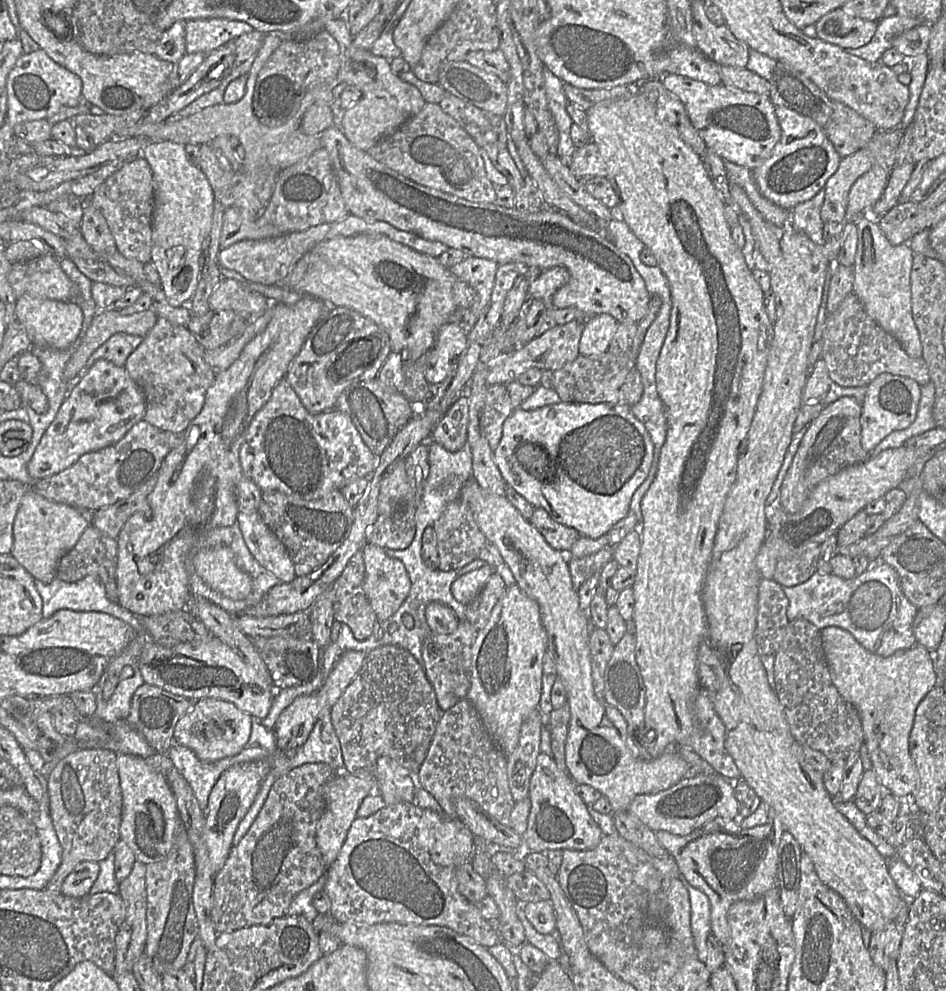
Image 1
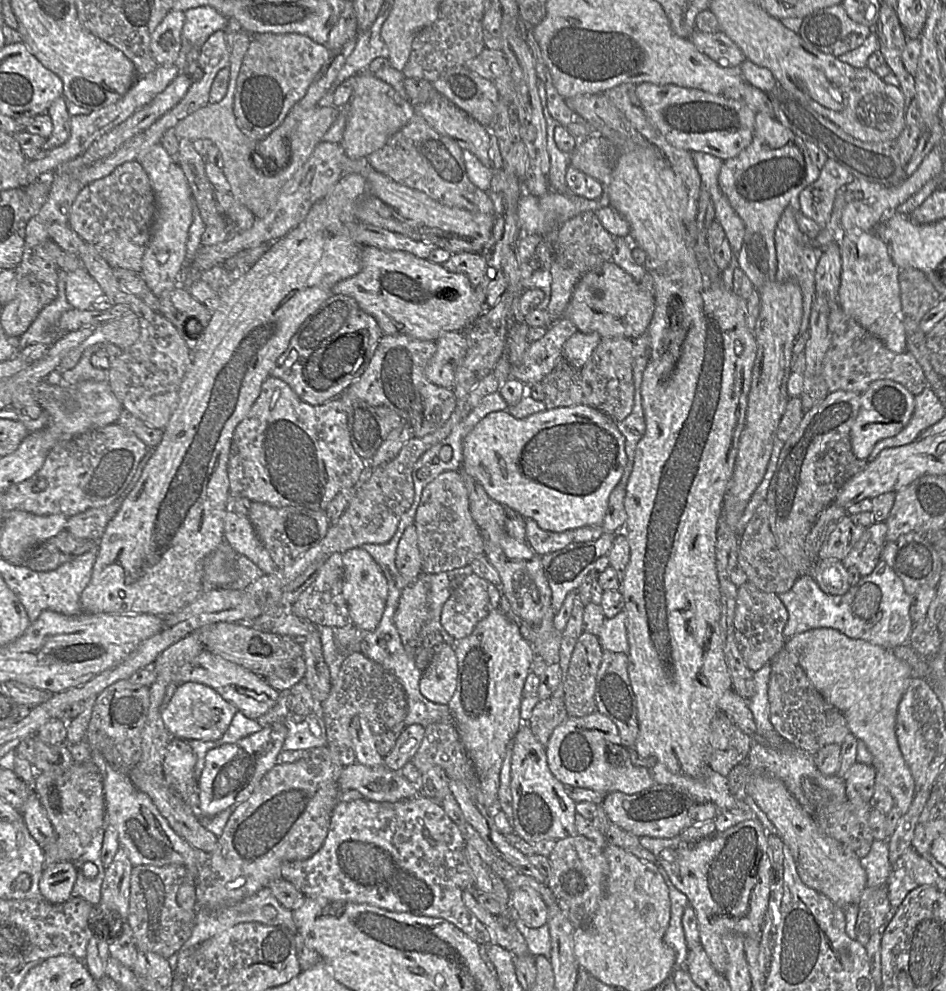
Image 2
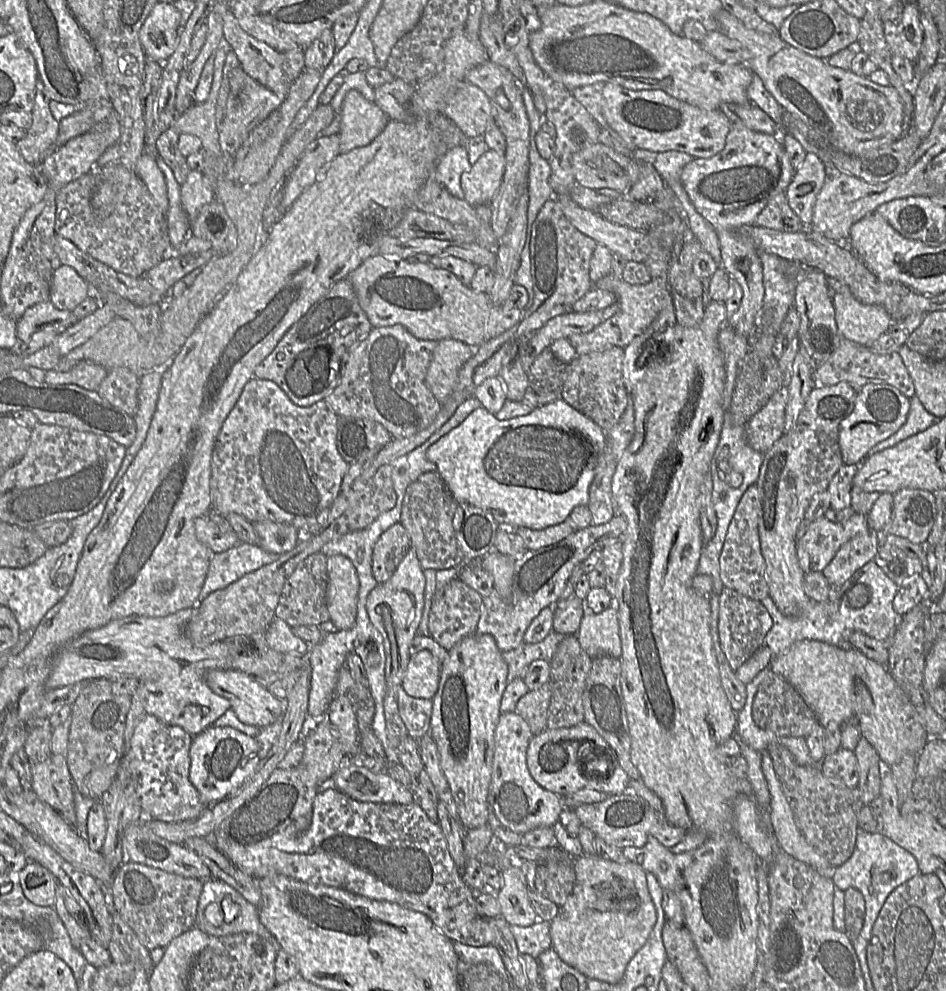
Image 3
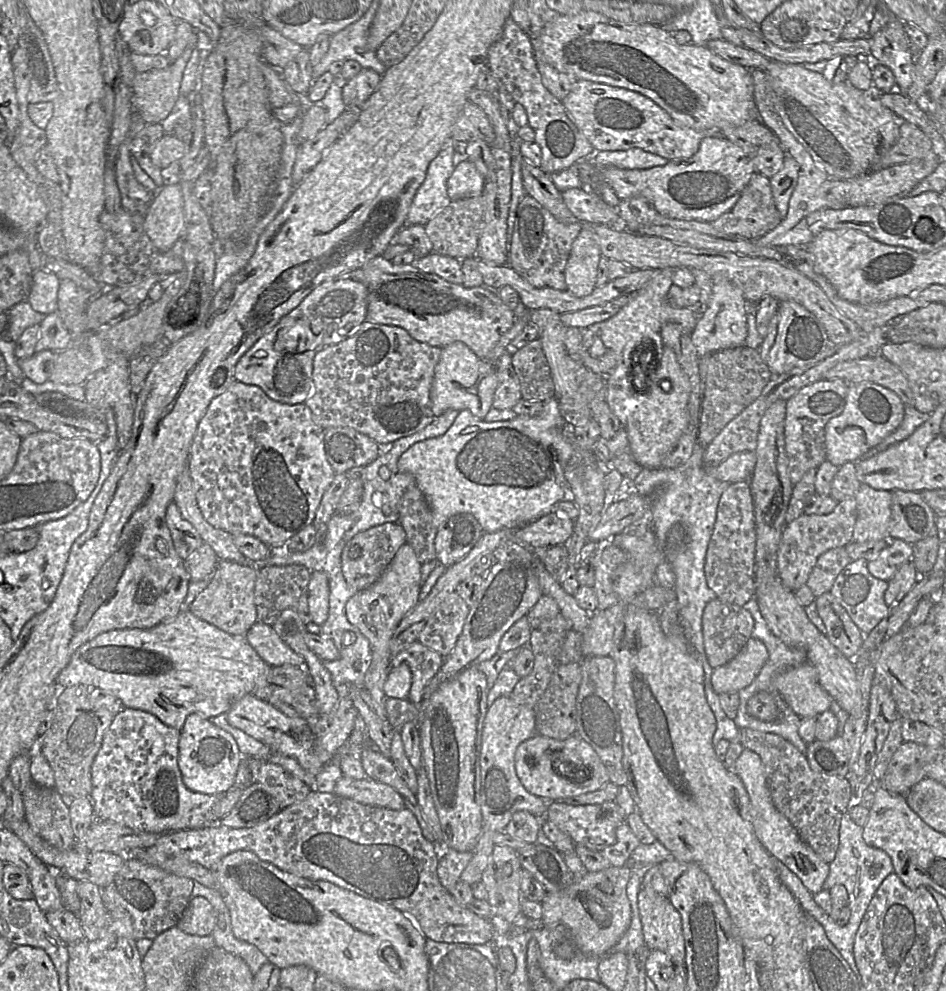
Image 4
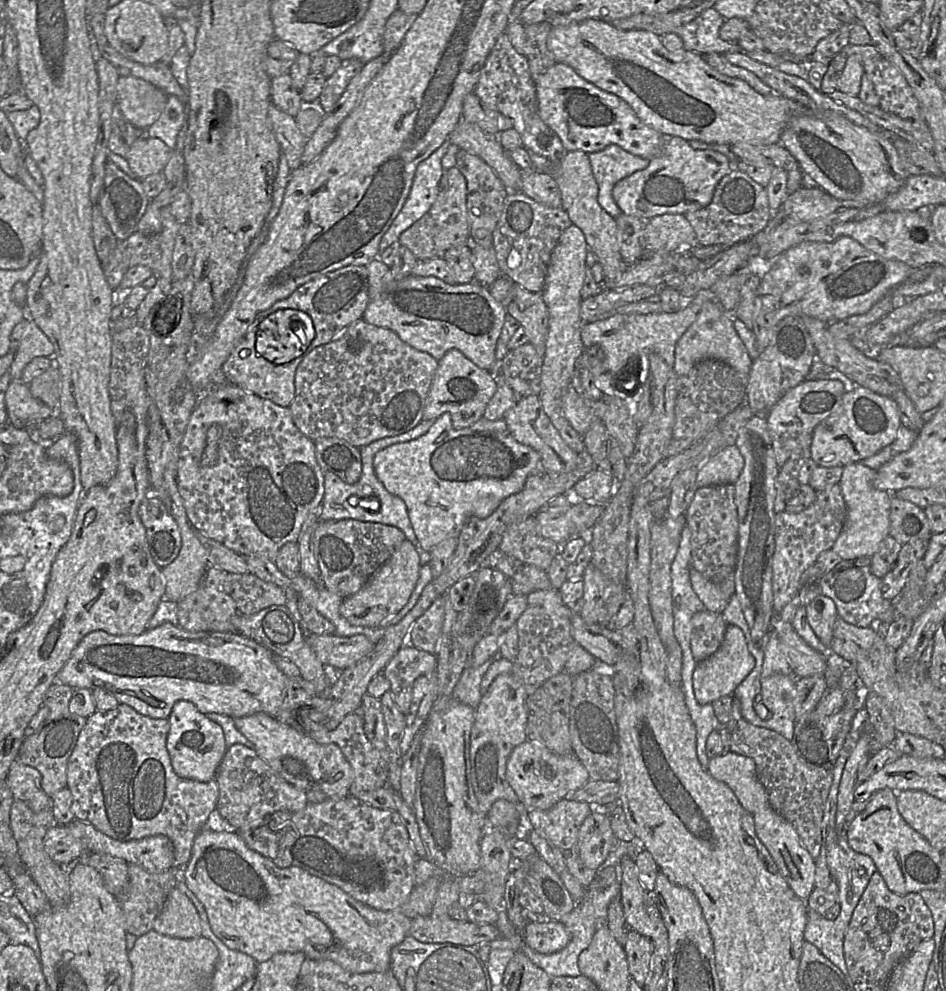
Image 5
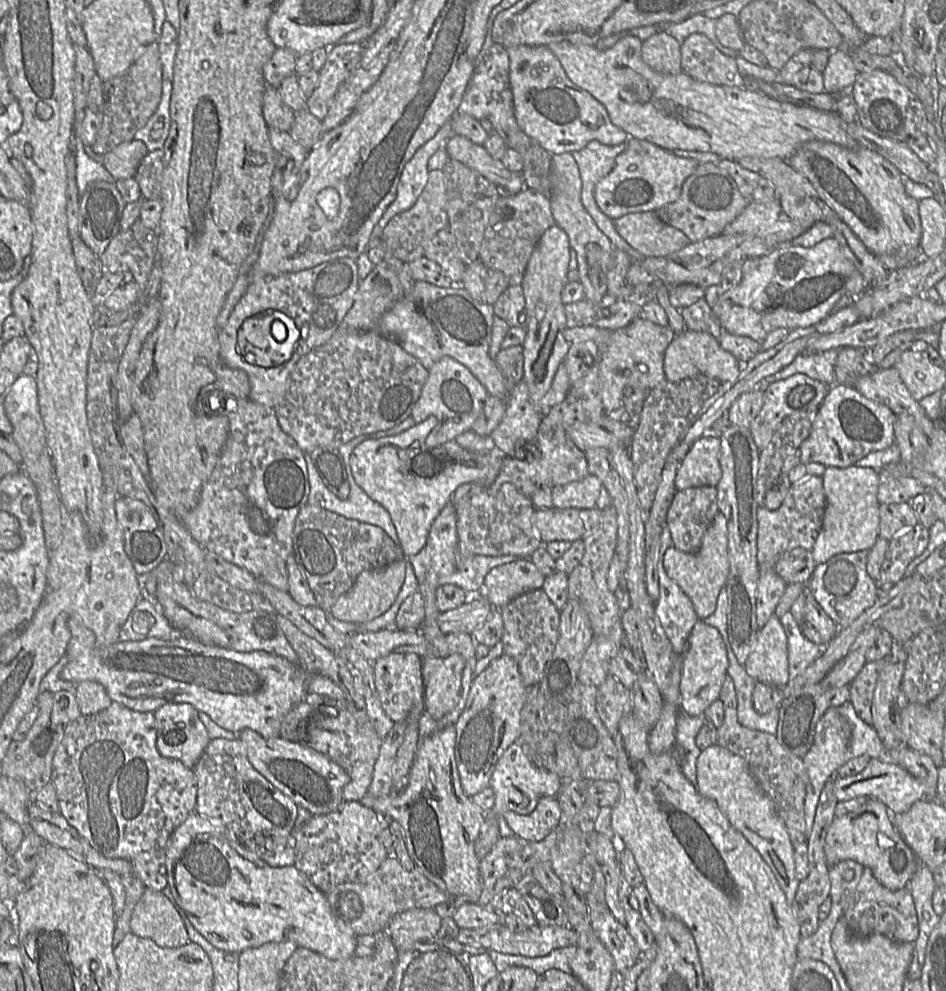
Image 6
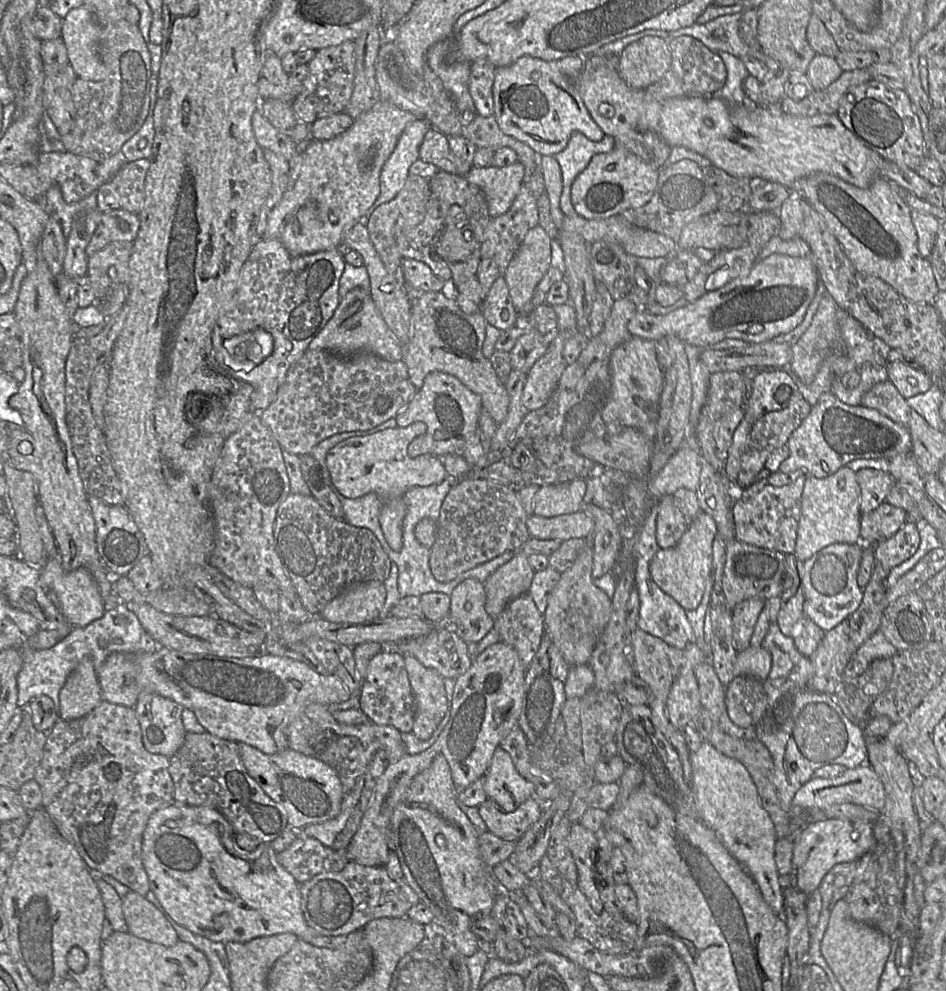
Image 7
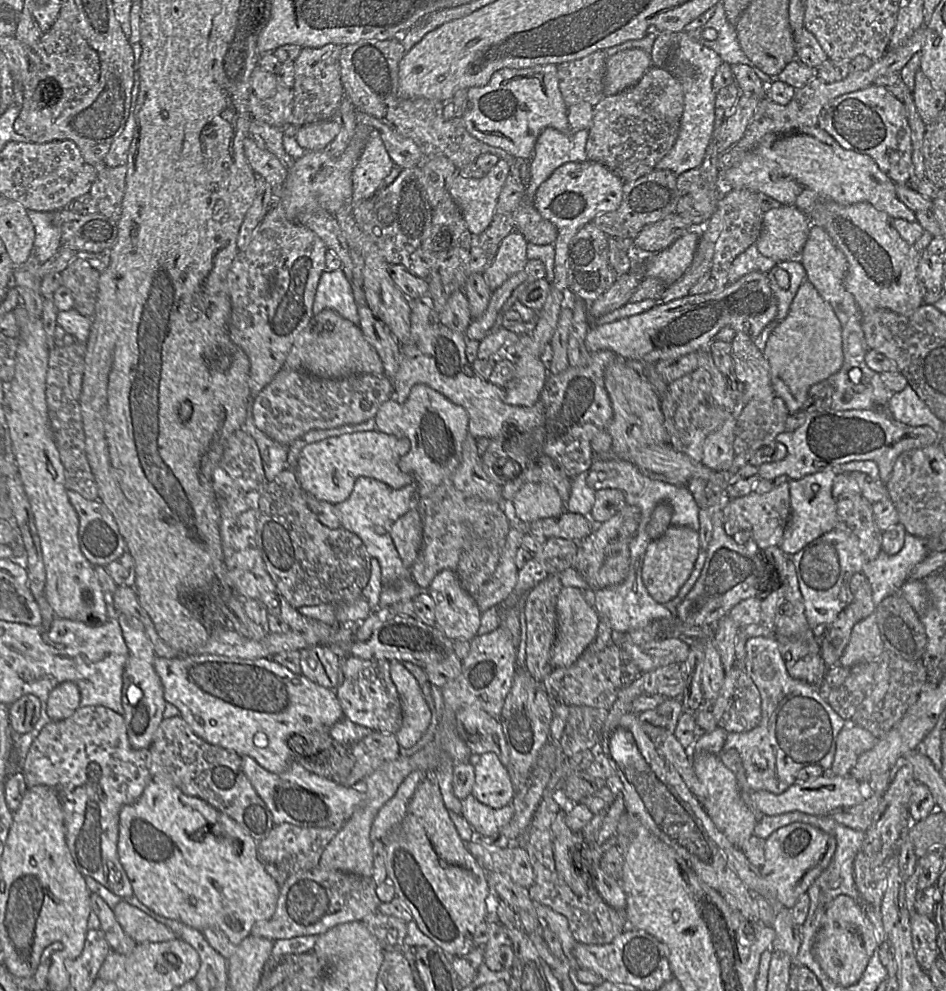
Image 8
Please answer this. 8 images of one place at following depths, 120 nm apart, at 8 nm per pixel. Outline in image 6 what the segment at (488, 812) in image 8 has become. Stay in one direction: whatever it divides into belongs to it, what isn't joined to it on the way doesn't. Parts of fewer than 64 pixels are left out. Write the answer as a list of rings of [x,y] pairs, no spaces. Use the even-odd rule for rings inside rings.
[[[543,797],[530,814],[523,815],[507,811],[501,817],[512,835],[521,841],[540,841],[558,827],[562,809],[556,797]]]

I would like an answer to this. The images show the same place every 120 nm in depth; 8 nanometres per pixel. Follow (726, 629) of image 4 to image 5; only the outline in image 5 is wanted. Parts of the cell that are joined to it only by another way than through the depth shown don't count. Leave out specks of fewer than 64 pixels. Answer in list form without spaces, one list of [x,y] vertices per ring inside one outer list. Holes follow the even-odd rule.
[[[704,609],[694,614],[691,650],[696,660],[704,660],[718,650],[728,625],[719,612]]]

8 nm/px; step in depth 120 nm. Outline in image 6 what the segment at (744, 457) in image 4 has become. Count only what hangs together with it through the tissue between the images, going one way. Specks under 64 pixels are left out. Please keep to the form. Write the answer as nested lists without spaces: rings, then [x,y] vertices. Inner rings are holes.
[[[704,436],[696,440],[679,462],[675,488],[716,487],[722,477],[719,463],[720,438]]]

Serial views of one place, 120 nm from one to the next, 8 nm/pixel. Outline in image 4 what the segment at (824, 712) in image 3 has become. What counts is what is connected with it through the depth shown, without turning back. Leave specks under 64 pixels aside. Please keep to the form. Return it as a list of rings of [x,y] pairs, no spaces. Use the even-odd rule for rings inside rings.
[[[807,661],[778,673],[773,679],[773,686],[801,718],[816,719],[837,704],[822,688],[815,667]]]

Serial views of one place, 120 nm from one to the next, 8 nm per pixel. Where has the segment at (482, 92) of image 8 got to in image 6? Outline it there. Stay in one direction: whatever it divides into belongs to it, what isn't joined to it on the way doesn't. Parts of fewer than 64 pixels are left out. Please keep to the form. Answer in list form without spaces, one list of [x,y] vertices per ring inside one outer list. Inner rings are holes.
[[[516,45],[508,48],[508,53],[509,80],[518,126],[552,155],[573,153],[591,141],[616,146],[630,139],[624,130],[611,122],[602,103],[567,77],[548,47]]]

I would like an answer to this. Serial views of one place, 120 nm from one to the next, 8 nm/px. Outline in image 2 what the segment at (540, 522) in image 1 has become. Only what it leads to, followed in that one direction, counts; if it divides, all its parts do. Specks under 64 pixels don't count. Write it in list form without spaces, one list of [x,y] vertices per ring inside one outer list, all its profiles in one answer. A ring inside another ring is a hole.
[[[531,518],[526,519],[525,529],[525,541],[539,555],[551,553],[574,541],[574,530],[544,530]]]

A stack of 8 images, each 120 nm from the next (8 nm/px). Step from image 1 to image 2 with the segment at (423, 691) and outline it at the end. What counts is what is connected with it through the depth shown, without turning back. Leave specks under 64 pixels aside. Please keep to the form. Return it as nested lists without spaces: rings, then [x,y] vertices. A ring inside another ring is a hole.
[[[359,652],[350,653],[342,662],[337,679],[331,683],[328,698],[323,703],[323,719],[327,745],[343,767],[357,763],[350,732],[355,716],[365,718],[373,734],[378,753],[385,757],[406,727],[407,699],[400,680],[381,664]]]

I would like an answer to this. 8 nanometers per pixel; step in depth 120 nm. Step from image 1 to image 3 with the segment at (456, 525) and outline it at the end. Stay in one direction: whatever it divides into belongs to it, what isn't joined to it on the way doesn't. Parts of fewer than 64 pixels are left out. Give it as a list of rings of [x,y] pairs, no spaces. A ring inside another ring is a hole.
[[[437,471],[420,475],[407,487],[402,502],[400,523],[407,530],[423,569],[461,568],[466,563],[476,560],[464,558],[457,542],[453,517],[459,504]]]

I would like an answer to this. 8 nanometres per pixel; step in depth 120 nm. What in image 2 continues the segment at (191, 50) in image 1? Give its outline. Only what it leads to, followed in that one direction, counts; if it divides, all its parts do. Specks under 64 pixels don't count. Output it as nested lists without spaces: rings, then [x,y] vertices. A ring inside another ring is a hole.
[[[201,6],[184,12],[181,57],[192,49],[199,49],[215,32],[229,25],[228,18],[210,6]]]

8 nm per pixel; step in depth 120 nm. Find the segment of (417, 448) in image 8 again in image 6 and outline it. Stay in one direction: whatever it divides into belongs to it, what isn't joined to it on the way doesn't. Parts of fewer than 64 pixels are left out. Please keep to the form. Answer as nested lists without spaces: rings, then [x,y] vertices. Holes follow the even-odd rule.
[[[443,357],[429,370],[428,378],[410,417],[416,424],[430,416],[437,418],[438,422],[425,442],[428,447],[435,447],[470,430],[488,396],[486,388],[466,366],[451,357]]]

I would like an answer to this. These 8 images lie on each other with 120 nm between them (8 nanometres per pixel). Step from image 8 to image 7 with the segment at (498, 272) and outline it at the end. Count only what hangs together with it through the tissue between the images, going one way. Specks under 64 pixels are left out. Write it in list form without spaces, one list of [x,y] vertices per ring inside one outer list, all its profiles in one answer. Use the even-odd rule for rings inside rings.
[[[541,226],[531,229],[525,236],[515,256],[503,273],[513,305],[520,314],[530,312],[536,287],[551,268],[553,239]]]

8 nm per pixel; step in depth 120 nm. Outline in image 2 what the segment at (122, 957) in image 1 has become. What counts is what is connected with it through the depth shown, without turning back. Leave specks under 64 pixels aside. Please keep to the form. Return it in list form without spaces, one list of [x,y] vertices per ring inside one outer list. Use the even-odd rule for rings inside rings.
[[[120,847],[111,864],[105,869],[101,899],[89,919],[93,934],[104,936],[104,939],[115,938],[122,932],[123,922],[128,923],[133,867],[123,847]]]

